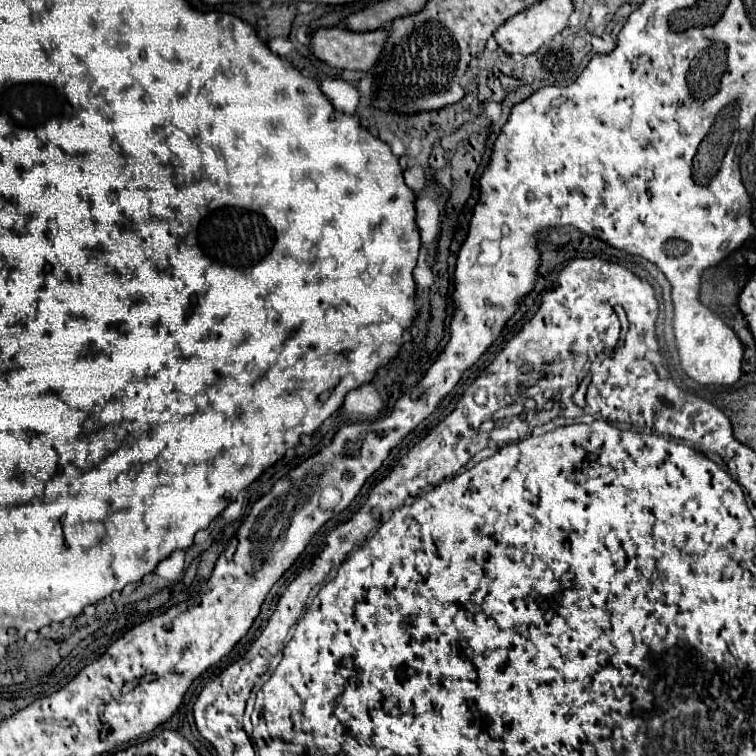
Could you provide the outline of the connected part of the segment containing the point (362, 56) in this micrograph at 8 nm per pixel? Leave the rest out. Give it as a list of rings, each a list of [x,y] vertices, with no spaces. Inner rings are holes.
[[[328,27],[312,33],[308,47],[316,59],[330,67],[368,71],[376,63],[384,41],[386,33],[382,29],[354,33],[344,27]]]

